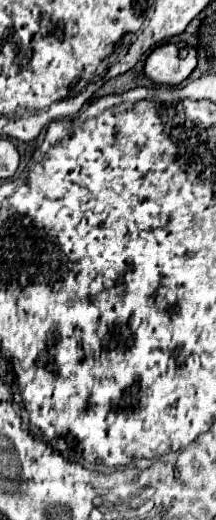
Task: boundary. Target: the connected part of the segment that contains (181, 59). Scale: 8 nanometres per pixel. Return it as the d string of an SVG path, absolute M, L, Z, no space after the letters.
M165 43L151 51L145 61L145 75L155 83L179 85L197 65L197 51L187 43Z

